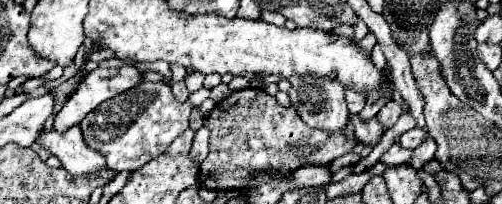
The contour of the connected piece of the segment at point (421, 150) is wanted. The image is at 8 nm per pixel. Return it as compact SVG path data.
M428 137L426 143L422 143L420 147L416 147L416 149L412 151L412 155L410 155L410 163L408 163L408 165L414 167L414 169L424 167L424 163L430 161L430 159L434 157L434 151L436 151L436 143L432 141L432 137Z

